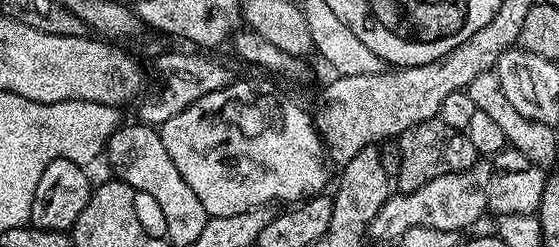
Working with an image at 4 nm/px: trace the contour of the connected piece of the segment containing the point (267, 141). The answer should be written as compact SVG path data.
M240 95L237 99L220 99L224 97L209 97L194 101L182 113L170 117L170 121L159 124L158 130L162 137L162 145L166 145L166 153L170 153L170 161L174 161L178 173L182 173L182 181L198 193L198 201L202 201L202 209L206 209L209 217L217 219L218 217L234 217L238 213L254 211L258 207L268 207L272 205L275 199L281 199L284 205L291 204L293 201L303 200L305 197L311 197L321 190L320 187L320 163L312 159L312 135L314 139L314 119L311 114L308 115L296 103L287 103L280 95Z

